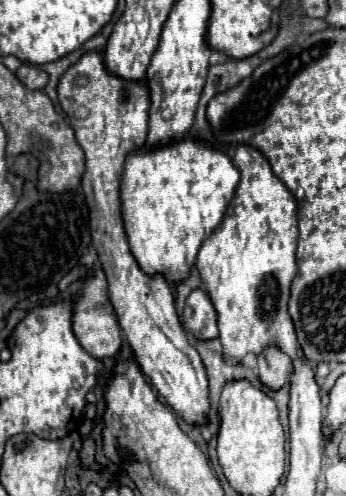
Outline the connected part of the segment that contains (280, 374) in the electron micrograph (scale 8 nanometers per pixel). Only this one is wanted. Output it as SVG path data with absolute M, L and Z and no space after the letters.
M276 345L268 347L264 353L258 357L258 371L260 371L260 381L272 391L282 389L290 375L292 375L292 359L282 353Z

